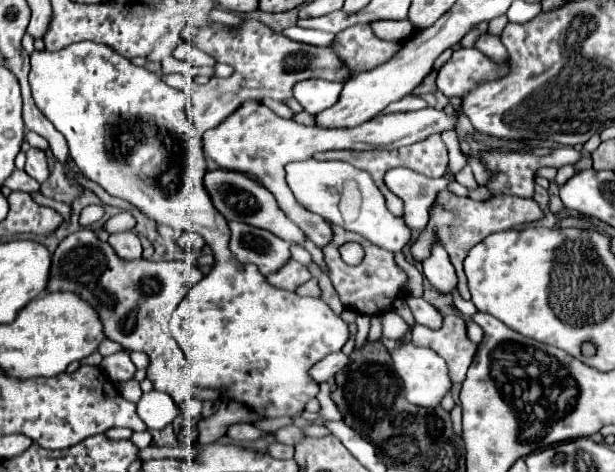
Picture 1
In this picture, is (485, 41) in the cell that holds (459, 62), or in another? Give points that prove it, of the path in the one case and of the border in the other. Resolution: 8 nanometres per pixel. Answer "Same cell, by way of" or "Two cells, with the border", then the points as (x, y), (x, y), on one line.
Two cells, with the border (475, 47), (482, 51), (482, 53), (485, 53), (488, 57), (490, 57), (490, 59), (493, 59), (497, 64), (509, 60)

